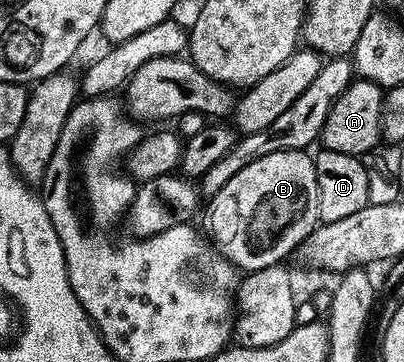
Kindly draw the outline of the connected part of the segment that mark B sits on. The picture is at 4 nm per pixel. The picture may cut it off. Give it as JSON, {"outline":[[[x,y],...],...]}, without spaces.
{"outline":[[[280,150],[276,154],[264,154],[264,158],[256,158],[256,162],[248,162],[248,166],[244,166],[244,170],[240,170],[240,174],[236,174],[230,179],[229,182],[224,182],[224,186],[219,190],[215,196],[209,197],[208,203],[210,203],[210,236],[209,239],[212,241],[214,239],[214,244],[218,249],[216,249],[217,255],[223,256],[225,260],[230,261],[231,264],[234,265],[235,268],[239,270],[245,270],[247,273],[259,272],[260,270],[264,270],[265,268],[273,268],[275,266],[281,265],[283,263],[282,260],[286,255],[297,253],[298,248],[309,238],[309,236],[314,233],[315,228],[318,227],[320,221],[318,218],[318,187],[316,186],[316,166],[314,165],[313,155],[309,151],[306,150]]]}

